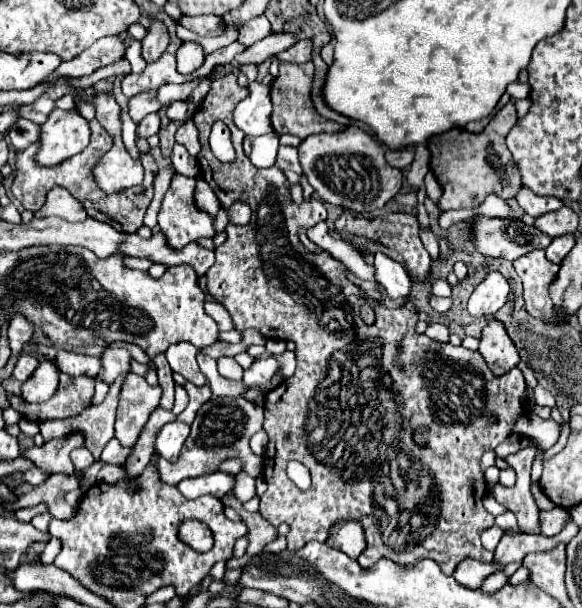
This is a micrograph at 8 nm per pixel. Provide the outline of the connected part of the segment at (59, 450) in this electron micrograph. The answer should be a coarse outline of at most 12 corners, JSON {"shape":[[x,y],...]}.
{"shape":[[84,434],[26,448],[20,456],[44,474],[74,474],[70,452]]}

